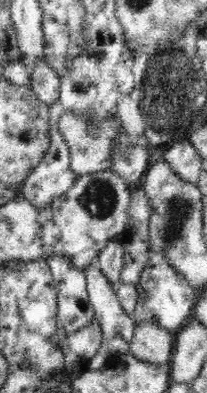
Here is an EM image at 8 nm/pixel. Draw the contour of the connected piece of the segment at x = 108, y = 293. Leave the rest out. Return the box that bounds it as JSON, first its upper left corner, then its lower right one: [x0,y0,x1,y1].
[83,260,135,369]

